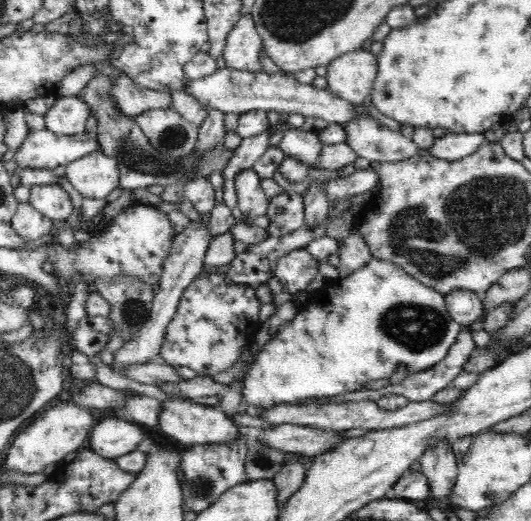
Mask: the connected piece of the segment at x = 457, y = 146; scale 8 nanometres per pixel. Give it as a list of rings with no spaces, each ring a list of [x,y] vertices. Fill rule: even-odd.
[[[448,133],[437,138],[429,149],[429,155],[438,159],[454,161],[474,154],[487,139],[483,134]]]

